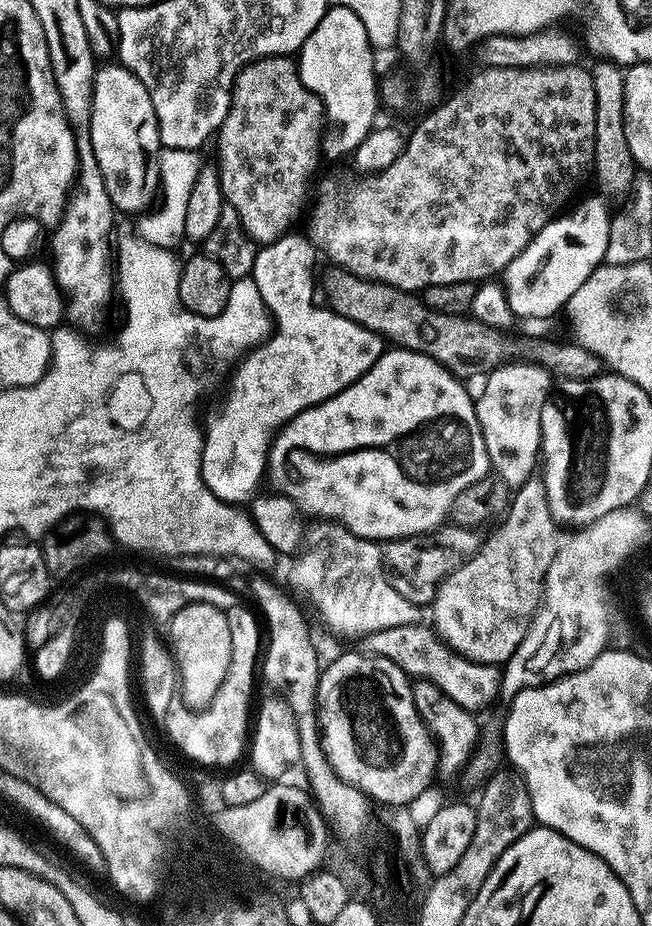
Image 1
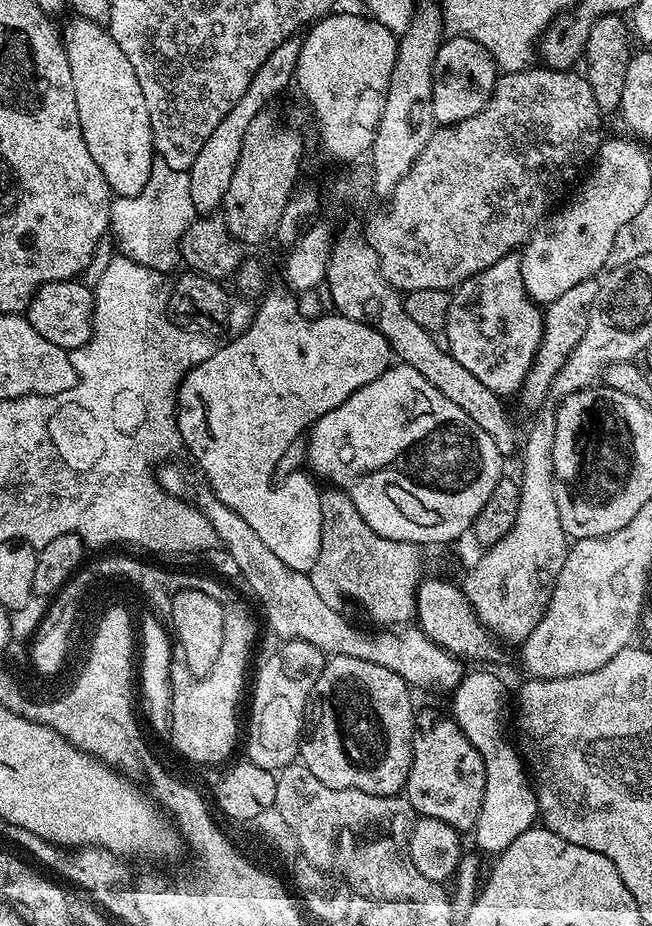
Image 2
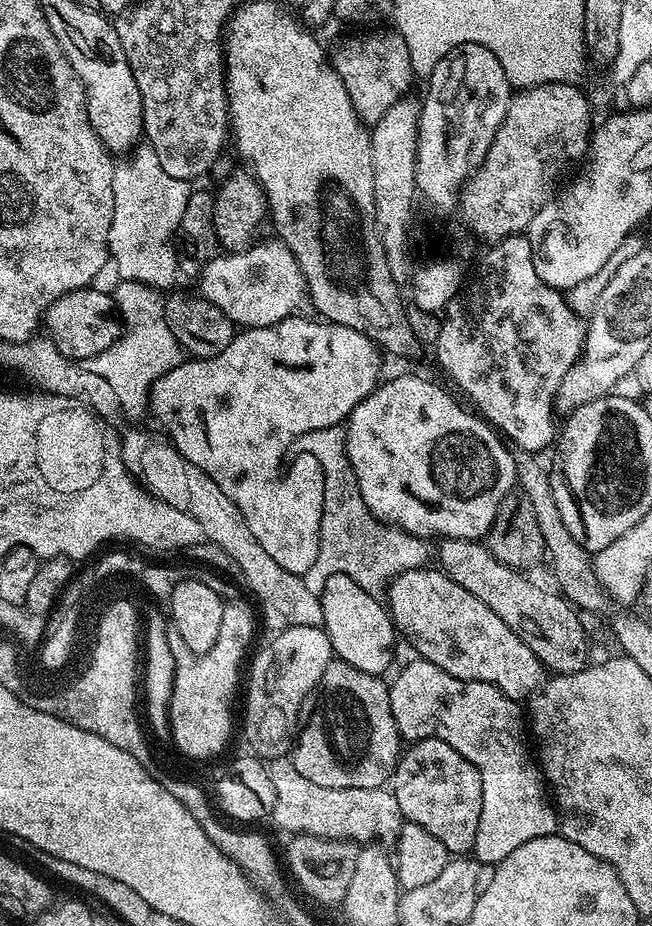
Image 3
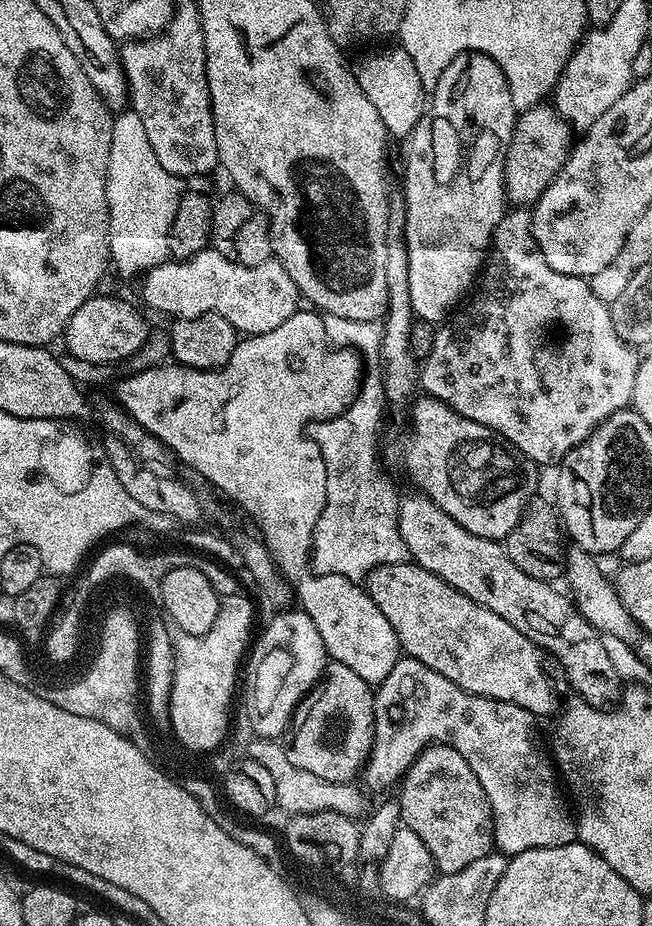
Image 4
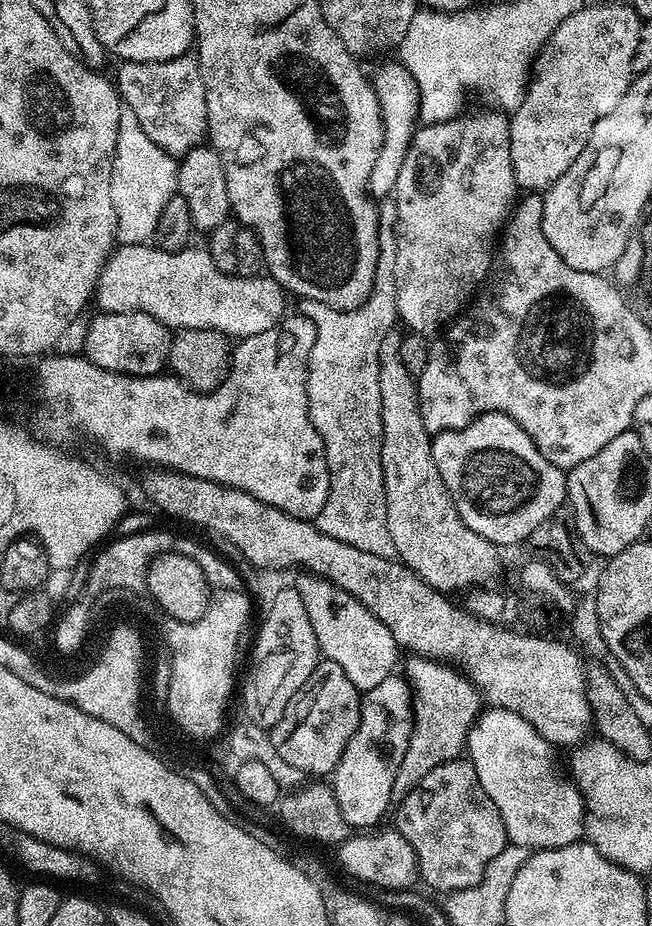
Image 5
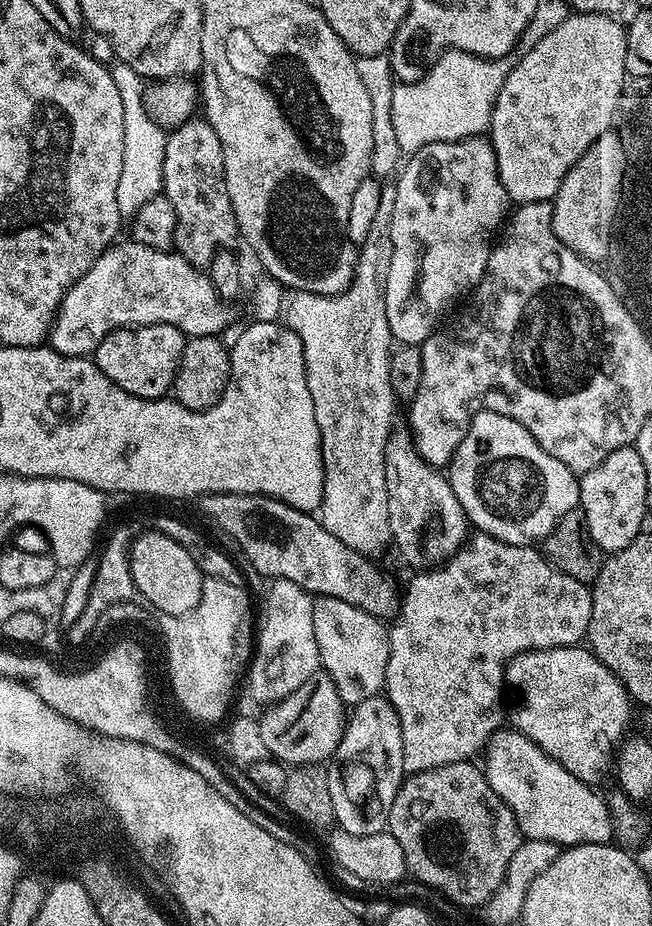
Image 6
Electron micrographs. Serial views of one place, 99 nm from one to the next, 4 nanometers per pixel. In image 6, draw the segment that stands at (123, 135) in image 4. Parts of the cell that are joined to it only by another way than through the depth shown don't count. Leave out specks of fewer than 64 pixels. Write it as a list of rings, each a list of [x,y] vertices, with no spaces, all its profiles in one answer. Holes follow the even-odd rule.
[[[119,62],[113,65],[110,71],[114,78],[114,86],[118,86],[118,94],[122,98],[122,126],[124,127],[122,174],[118,178],[118,210],[121,217],[130,218],[138,210],[138,206],[142,206],[150,198],[161,195],[164,187],[162,158],[166,152],[166,132],[165,129],[158,127],[154,118],[150,118],[146,110],[145,81],[130,65]]]

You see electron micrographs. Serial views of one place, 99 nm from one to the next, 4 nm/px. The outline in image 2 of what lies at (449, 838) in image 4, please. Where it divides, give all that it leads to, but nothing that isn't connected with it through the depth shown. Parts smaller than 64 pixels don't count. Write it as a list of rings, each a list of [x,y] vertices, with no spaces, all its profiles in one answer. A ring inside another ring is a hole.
[[[436,712],[415,717],[412,737],[412,765],[403,795],[417,817],[438,818],[461,834],[471,833],[482,810],[486,790],[486,770],[482,754],[474,750],[470,738],[462,734],[455,720]]]

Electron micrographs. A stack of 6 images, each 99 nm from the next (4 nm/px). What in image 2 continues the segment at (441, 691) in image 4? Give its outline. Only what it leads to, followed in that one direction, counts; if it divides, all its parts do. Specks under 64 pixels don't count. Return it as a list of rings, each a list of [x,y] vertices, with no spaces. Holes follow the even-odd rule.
[[[469,671],[460,684],[451,693],[451,719],[470,738],[474,750],[482,754],[486,770],[486,790],[482,810],[476,819],[474,837],[479,851],[499,854],[505,852],[526,830],[534,827],[538,820],[536,807],[536,789],[526,771],[526,765],[517,749],[508,741],[508,732],[504,729],[504,711],[508,708],[508,696],[504,693],[504,684],[492,672]]]

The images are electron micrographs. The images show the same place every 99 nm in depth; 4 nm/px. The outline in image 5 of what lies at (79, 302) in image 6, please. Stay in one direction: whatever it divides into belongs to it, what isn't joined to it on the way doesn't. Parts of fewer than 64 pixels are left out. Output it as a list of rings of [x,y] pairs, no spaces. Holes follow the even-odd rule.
[[[120,244],[104,264],[102,274],[96,283],[94,304],[100,312],[141,312],[158,318],[169,330],[181,328],[205,328],[218,330],[229,338],[243,338],[262,334],[285,319],[284,299],[286,293],[278,281],[267,274],[261,276],[240,276],[218,270],[207,247],[189,246],[180,252],[167,252],[147,244]]]

